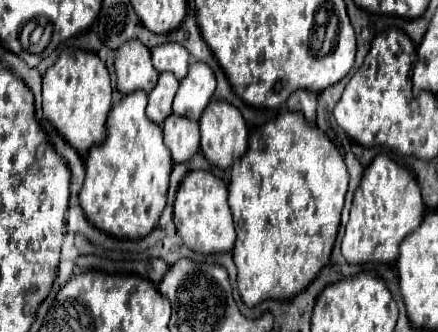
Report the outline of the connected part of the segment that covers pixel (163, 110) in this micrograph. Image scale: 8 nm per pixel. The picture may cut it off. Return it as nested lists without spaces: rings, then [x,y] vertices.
[[[161,73],[155,89],[149,93],[149,103],[147,103],[147,117],[161,125],[167,115],[171,115],[171,103],[177,93],[179,81],[171,73]]]

